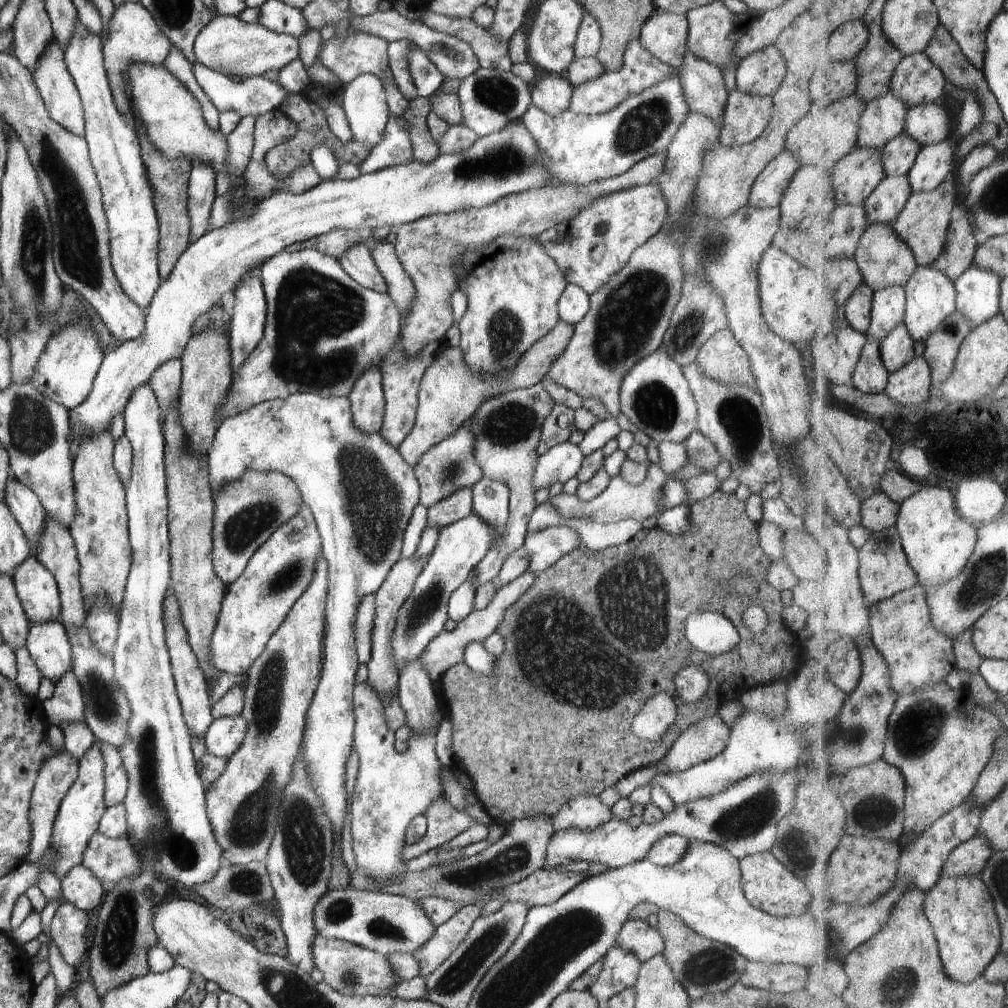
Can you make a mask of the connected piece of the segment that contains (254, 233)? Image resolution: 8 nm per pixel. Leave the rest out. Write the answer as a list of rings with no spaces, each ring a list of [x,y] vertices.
[[[518,120],[502,130],[479,138],[467,151],[452,155],[441,154],[430,164],[414,160],[405,165],[383,168],[375,173],[361,174],[355,180],[325,180],[299,195],[279,191],[267,199],[259,200],[250,217],[224,223],[220,228],[207,232],[182,253],[170,276],[156,289],[145,313],[145,329],[142,336],[126,340],[123,345],[106,352],[86,400],[69,410],[73,440],[81,443],[83,439],[96,437],[108,431],[113,418],[123,414],[133,390],[148,382],[157,366],[171,358],[180,358],[192,338],[191,328],[196,317],[203,315],[215,302],[220,301],[224,292],[234,291],[236,284],[241,280],[240,277],[248,270],[259,268],[266,259],[281,253],[286,247],[336,229],[400,226],[436,213],[477,209],[507,194],[549,186],[550,181],[551,175],[541,166],[541,154],[530,131]]]

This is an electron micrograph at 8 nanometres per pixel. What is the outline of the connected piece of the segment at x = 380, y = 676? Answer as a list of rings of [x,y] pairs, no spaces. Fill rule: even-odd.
[[[413,556],[407,559],[398,560],[392,565],[388,574],[383,578],[380,588],[373,594],[375,598],[374,620],[371,632],[371,655],[366,664],[367,666],[367,684],[374,688],[378,695],[387,692],[396,691],[398,698],[399,676],[392,660],[390,648],[390,639],[395,625],[395,618],[401,604],[407,600],[407,596],[414,584],[414,579],[421,573],[422,567],[428,559],[416,561]]]

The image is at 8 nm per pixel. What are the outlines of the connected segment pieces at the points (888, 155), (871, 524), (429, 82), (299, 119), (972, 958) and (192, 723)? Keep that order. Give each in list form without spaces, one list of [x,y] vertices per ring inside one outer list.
[[[906,132],[889,142],[882,150],[887,176],[908,175],[914,168],[921,150],[921,144]]]
[[[880,490],[863,502],[863,525],[873,534],[898,524],[902,504]]]
[[[413,42],[409,49],[409,71],[418,89],[418,96],[432,97],[445,84],[445,75],[432,64],[432,61]]]
[[[305,91],[294,94],[288,93],[278,110],[282,111],[282,114],[285,114],[292,122],[295,122],[297,131],[294,137],[281,142],[280,145],[271,148],[266,153],[265,161],[268,170],[275,177],[284,178],[299,166],[310,162],[311,152],[320,145],[327,145],[332,151],[334,158],[337,158],[339,165],[351,162],[353,165],[359,166],[366,160],[368,153],[371,151],[366,145],[363,145],[354,138],[347,144],[341,143],[334,133],[330,131],[330,127],[328,127],[328,123],[326,122],[326,115],[324,115],[322,108],[312,101]]]
[[[981,875],[942,877],[928,893],[925,909],[936,930],[947,973],[965,983],[982,976],[1003,948],[1003,928],[997,902]]]
[[[168,591],[164,597],[164,624],[165,624],[165,641],[168,647],[169,657],[171,660],[172,676],[177,690],[178,700],[181,704],[182,716],[190,736],[204,736],[213,718],[211,715],[212,700],[207,692],[207,686],[202,671],[198,666],[198,661],[188,644],[186,629],[182,624],[180,607],[177,598],[172,592]]]

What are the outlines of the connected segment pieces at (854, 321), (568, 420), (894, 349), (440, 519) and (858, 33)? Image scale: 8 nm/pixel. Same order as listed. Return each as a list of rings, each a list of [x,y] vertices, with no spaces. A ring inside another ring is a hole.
[[[864,282],[859,286],[857,292],[853,294],[847,306],[847,318],[850,324],[862,334],[867,334],[872,324],[874,303],[875,290]]]
[[[555,404],[552,412],[544,421],[541,438],[537,444],[539,456],[546,454],[551,448],[569,440],[575,429],[574,411],[564,405]]]
[[[905,322],[883,340],[881,349],[886,368],[892,375],[917,358],[915,338]]]
[[[464,489],[451,494],[437,505],[427,509],[427,526],[441,531],[448,525],[465,519],[472,514],[472,489]]]
[[[864,18],[847,22],[837,30],[830,41],[832,62],[856,59],[868,46],[870,39],[871,32]]]

